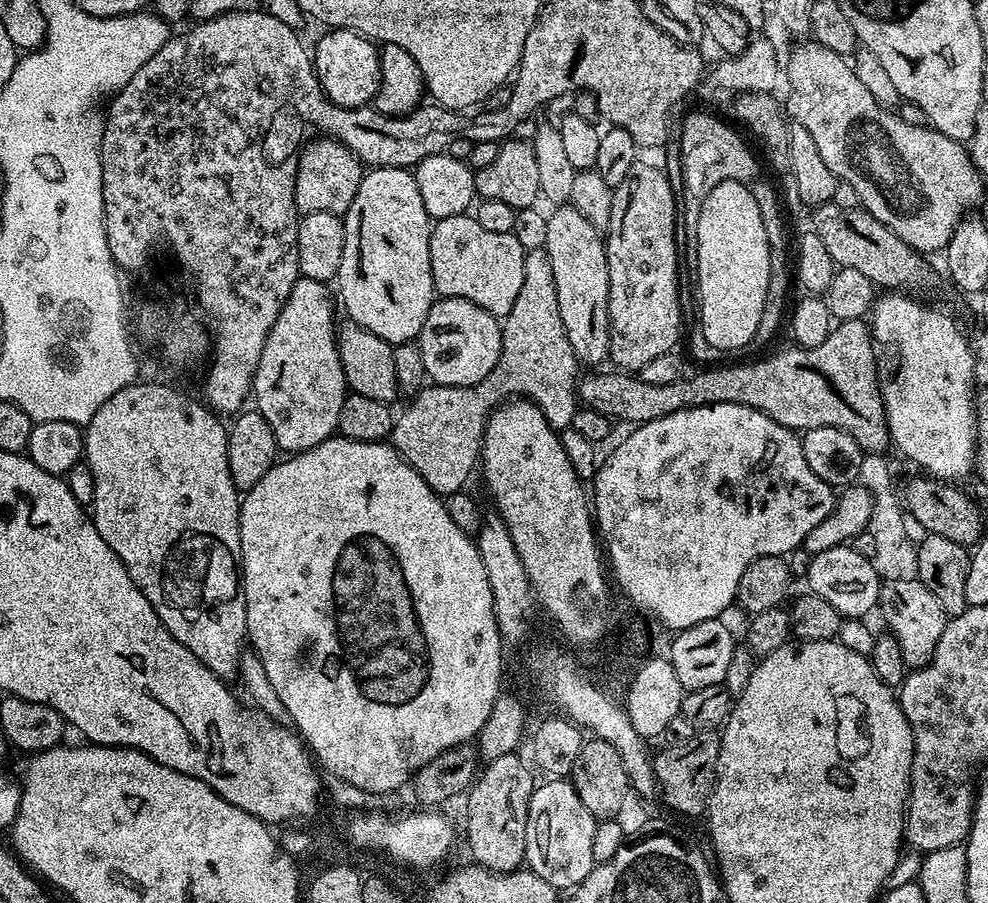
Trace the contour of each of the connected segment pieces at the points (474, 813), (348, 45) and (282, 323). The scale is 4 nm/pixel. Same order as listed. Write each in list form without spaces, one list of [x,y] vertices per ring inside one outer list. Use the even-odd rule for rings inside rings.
[[[516,754],[489,760],[483,765],[478,779],[470,789],[472,802],[466,819],[468,848],[476,859],[473,861],[489,872],[514,872],[525,863],[528,799],[532,797],[534,787],[533,769],[525,764],[516,757]]]
[[[333,28],[314,44],[314,63],[320,87],[340,108],[362,108],[371,105],[380,85],[380,53],[366,36],[349,28]]]
[[[305,276],[294,282],[294,290],[290,290],[290,298],[286,298],[286,306],[282,306],[266,338],[266,346],[262,346],[262,358],[258,362],[256,377],[252,379],[255,411],[260,412],[266,422],[270,422],[277,449],[284,454],[305,452],[318,446],[323,440],[331,440],[340,427],[338,414],[342,414],[342,402],[349,386],[344,380],[342,362],[336,349],[337,305],[334,303],[333,289],[331,292],[328,288],[331,287],[325,281]]]

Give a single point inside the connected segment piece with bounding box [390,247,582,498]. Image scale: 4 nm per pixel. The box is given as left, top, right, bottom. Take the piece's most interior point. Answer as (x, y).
(440, 434)

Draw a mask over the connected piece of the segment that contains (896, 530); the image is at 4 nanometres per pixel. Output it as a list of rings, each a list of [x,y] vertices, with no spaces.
[[[867,453],[859,470],[859,483],[867,488],[872,496],[871,518],[868,523],[868,536],[874,544],[872,561],[875,572],[883,581],[910,581],[918,578],[917,541],[908,537],[908,523],[899,495],[892,488],[892,476],[886,462],[887,457],[881,453]]]

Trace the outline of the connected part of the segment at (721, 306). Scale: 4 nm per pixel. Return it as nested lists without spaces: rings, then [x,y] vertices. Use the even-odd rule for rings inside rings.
[[[723,180],[706,194],[698,214],[696,244],[696,288],[700,291],[700,322],[698,329],[705,335],[706,342],[732,354],[757,339],[764,303],[770,282],[770,246],[766,238],[766,226],[762,226],[762,210],[754,202],[754,194],[737,180]]]

